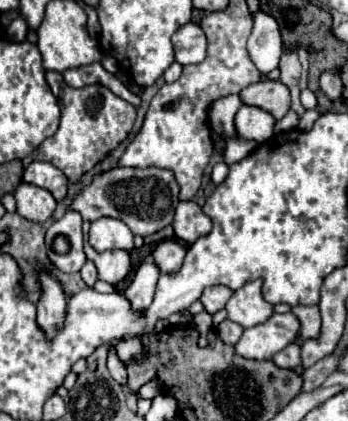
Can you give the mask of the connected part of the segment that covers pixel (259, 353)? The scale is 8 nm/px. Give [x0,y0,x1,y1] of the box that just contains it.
[235,313,299,359]

